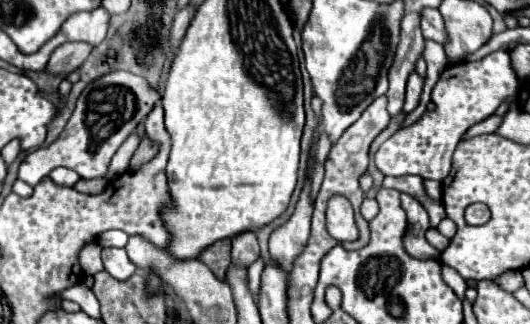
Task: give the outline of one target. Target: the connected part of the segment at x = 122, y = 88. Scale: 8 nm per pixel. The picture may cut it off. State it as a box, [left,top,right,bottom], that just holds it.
[18,70,160,186]

